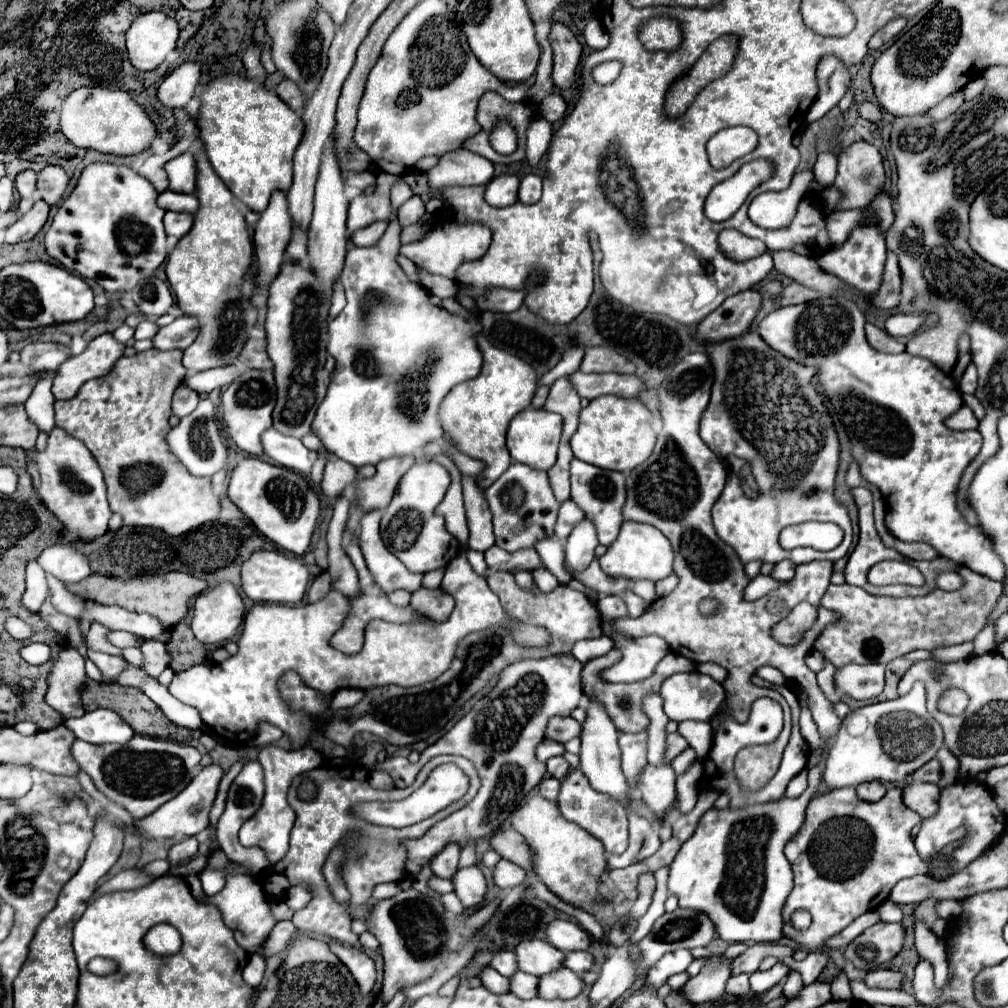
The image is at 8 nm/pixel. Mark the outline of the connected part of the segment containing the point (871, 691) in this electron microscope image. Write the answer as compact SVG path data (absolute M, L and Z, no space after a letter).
M848 664L834 676L838 690L854 700L870 700L884 688L884 666L882 664Z

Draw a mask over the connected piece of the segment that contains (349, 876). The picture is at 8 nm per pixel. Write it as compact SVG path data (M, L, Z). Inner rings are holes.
M440 755L432 758L420 770L420 774L416 777L416 782L404 789L397 788L397 794L374 790L368 784L368 772L360 764L342 766L338 770L330 770L330 768L324 766L324 768L304 772L304 774L294 778L294 782L290 786L290 792L288 792L288 802L296 812L296 822L294 822L294 828L290 832L290 852L278 864L270 864L258 876L258 882L262 884L264 892L270 898L284 898L284 892L292 884L306 884L310 888L310 892L312 892L312 900L304 910L294 912L292 922L306 922L306 932L318 932L318 934L324 934L324 936L328 936L332 940L338 940L342 944L352 944L354 946L354 944L358 944L358 936L352 934L352 930L350 930L352 920L350 920L346 908L342 908L340 904L336 904L332 900L332 894L328 892L328 884L326 884L324 874L322 874L322 866L324 866L328 854L340 844L344 844L346 852L350 852L348 860L352 860L352 862L346 862L342 867L341 873L348 892L352 894L352 906L360 906L360 904L370 900L372 888L376 884L380 884L380 882L398 882L398 880L404 880L408 876L404 872L404 848L400 848L400 840L402 838L422 836L434 822L442 820L444 816L448 816L448 814L452 814L452 812L456 812L460 808L464 808L476 796L478 788L480 788L480 778L478 778L476 768L472 766L472 762L468 762L468 760L460 758L460 756L451 755ZM448 762L452 762L458 768L462 768L464 774L470 778L468 794L464 794L464 798L460 798L460 802L450 804L450 808L444 808L438 814L434 814L434 816L430 816L430 818L426 818L426 820L422 820L422 822L418 822L414 826L406 826L406 828L374 826L374 824L368 824L368 822L364 822L360 818L350 816L350 812L348 812L350 806L356 804L356 802L362 802L362 800L380 800L380 802L404 800L406 796L412 794L426 782L428 774L434 768ZM304 780L310 780L316 786L316 798L312 798L312 800L300 800L298 798L298 782L304 782ZM354 846L362 846L362 852L364 852L362 856L364 858L356 856Z

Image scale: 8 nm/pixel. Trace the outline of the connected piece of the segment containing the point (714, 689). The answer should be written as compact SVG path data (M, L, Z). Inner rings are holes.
M696 670L670 676L664 680L660 692L666 716L676 722L710 720L726 700L724 688Z

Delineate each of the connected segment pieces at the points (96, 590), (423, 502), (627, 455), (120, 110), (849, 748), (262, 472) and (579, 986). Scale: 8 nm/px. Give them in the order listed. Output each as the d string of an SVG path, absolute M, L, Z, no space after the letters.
M168 572L168 574L152 574L152 576L142 576L142 578L108 578L100 574L90 574L82 582L76 584L66 584L66 588L72 594L78 594L80 598L92 598L98 604L116 604L122 606L130 612L146 612L150 616L156 616L164 628L176 626L182 616L188 610L188 600L208 588L208 584L200 578L194 578L184 572Z
M424 462L424 464L414 464L398 482L398 488L394 492L394 498L388 506L388 512L384 512L382 522L380 522L380 534L382 540L386 544L386 548L410 570L410 572L430 572L430 570L438 570L444 568L458 552L460 552L460 544L458 540L444 528L444 516L438 516L434 510L436 506L442 502L446 490L450 486L450 474L446 472L444 466L440 466L438 462Z
M598 396L580 412L580 426L570 440L576 458L596 464L604 470L630 472L640 466L652 454L656 444L656 432L652 428L650 410L636 398L622 396Z
M86 86L74 90L62 106L60 128L64 136L78 148L98 150L102 154L114 156L134 156L150 148L152 140L158 136L158 128L146 114L146 110L130 100L130 94L124 90L112 90L102 86Z
M924 680L912 682L906 694L898 692L898 697L858 708L842 720L822 774L828 788L858 786L868 780L904 782L914 770L936 756L944 744L944 734L940 724L928 716L928 690Z
M244 458L236 464L230 476L228 498L248 516L254 526L270 538L280 548L302 556L310 544L310 536L314 532L320 504L316 492L308 486L306 478L296 476L296 472L288 472L286 468L272 466L258 458Z
M558 968L540 976L538 996L540 998L574 998L584 992L584 982L580 976L568 968Z

